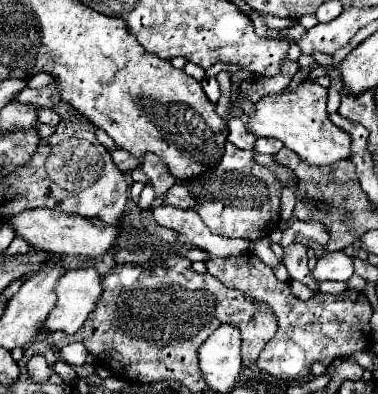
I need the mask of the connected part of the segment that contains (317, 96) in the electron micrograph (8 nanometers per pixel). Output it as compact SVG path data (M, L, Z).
M305 79L293 91L265 95L255 103L255 113L249 115L247 131L255 137L273 137L295 151L309 165L331 165L349 157L351 137L329 121L327 89L319 83Z

